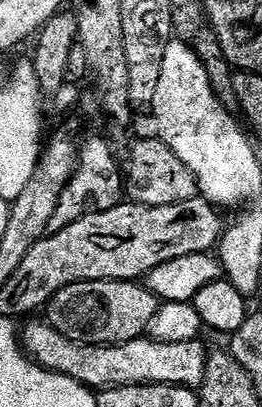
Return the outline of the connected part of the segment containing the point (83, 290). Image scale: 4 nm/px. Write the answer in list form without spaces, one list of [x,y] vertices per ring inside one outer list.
[[[88,280],[75,282],[59,294],[55,294],[47,305],[47,322],[52,328],[57,328],[59,334],[71,338],[80,344],[122,344],[132,340],[140,340],[148,333],[151,318],[157,313],[159,301],[151,294],[144,283],[132,280]]]

